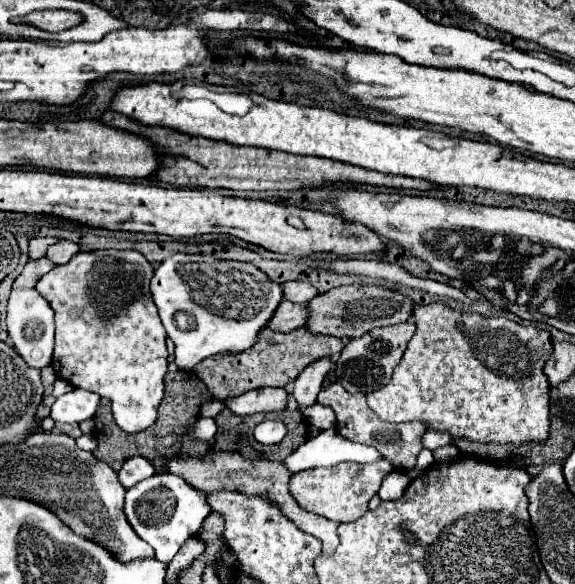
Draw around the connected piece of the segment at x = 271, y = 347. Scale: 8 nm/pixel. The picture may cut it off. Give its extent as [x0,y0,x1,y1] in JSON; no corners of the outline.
[193,328,343,400]

